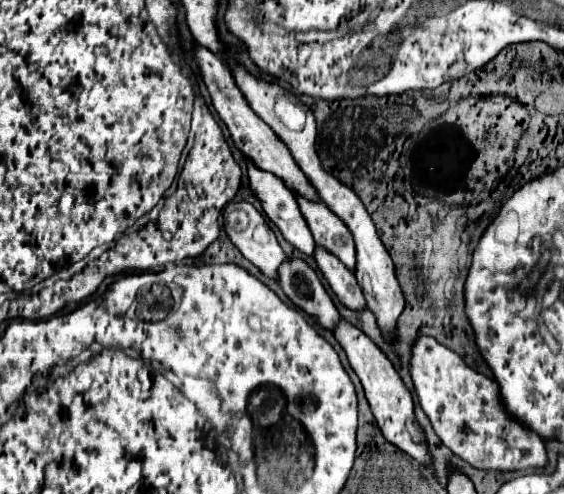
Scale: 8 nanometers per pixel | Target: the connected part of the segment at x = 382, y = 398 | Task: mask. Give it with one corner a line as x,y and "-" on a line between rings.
343,317
335,323
333,335
339,341
339,345
345,349
347,359
349,359
353,371
357,373
357,377
363,383
365,397
367,397
367,401
371,405
371,411
373,411
373,415
377,419
379,429
383,431
383,437
389,443
397,445
401,451
409,453
419,463
429,467
429,451
427,451
427,445
425,445
423,431
419,429
419,425
415,421
415,415
413,415
411,393
403,385
403,381
397,375
393,363
387,359
387,355
367,335
363,335
363,331
359,331
355,325
347,323
347,319
343,319

